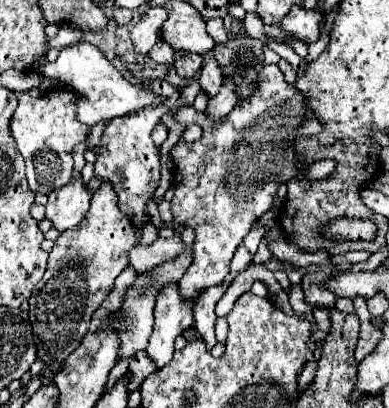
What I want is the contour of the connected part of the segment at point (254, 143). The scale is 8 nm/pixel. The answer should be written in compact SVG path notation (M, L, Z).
M277 64L263 66L255 92L221 120L209 120L207 112L197 112L193 106L181 106L173 114L173 120L185 128L193 124L203 128L201 140L179 142L173 148L173 218L175 224L195 232L193 264L179 280L183 296L195 298L201 290L221 284L243 236L273 206L277 186L309 170L293 148L297 130L307 118L313 118L313 112L305 104L305 94L285 80Z

